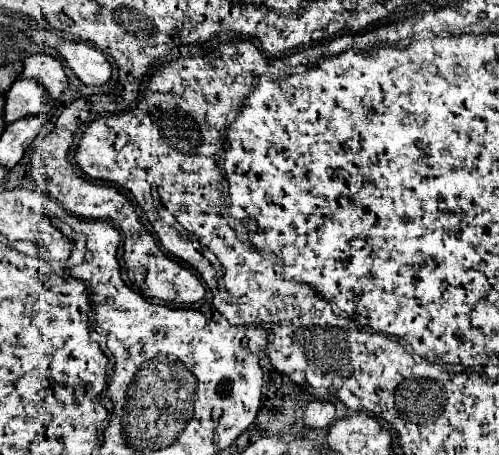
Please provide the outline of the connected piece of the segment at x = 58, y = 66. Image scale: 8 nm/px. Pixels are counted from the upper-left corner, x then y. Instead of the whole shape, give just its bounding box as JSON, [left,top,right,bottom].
[21,54,67,98]

